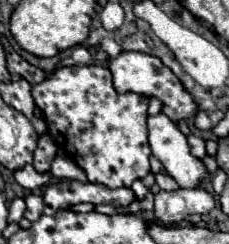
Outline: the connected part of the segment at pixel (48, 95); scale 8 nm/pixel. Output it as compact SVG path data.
M95 64L57 68L41 84L35 84L31 92L55 144L65 156L77 158L77 166L87 174L89 182L107 188L129 188L133 180L149 174L149 98L133 92L119 94L113 88L109 68Z

